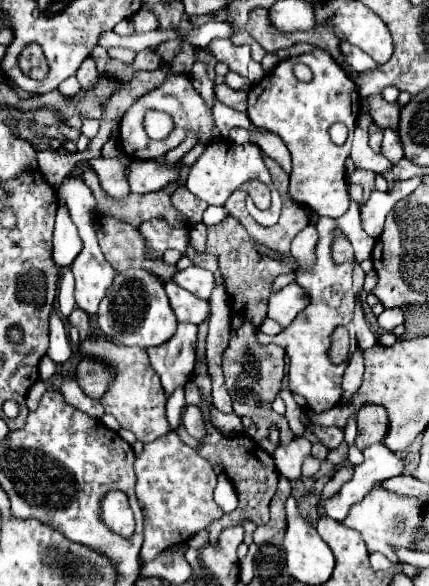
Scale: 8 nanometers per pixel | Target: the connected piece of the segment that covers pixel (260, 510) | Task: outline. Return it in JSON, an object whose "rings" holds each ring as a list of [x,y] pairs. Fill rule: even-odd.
{"rings":[[[209,422],[207,424],[207,436],[203,438],[203,448],[199,450],[199,454],[209,460],[213,466],[221,466],[223,472],[227,474],[227,478],[231,480],[235,494],[239,496],[239,506],[225,514],[221,520],[215,520],[215,524],[211,524],[209,530],[209,544],[215,544],[215,540],[219,540],[221,532],[225,528],[231,528],[235,524],[243,524],[245,520],[255,522],[257,526],[267,524],[269,520],[269,502],[277,490],[277,482],[279,482],[279,472],[277,466],[273,462],[273,456],[269,452],[265,452],[251,436],[247,434],[239,434],[239,436],[223,436],[223,432],[215,432],[215,426]]]}

